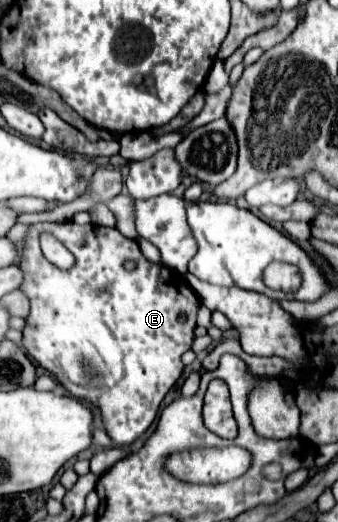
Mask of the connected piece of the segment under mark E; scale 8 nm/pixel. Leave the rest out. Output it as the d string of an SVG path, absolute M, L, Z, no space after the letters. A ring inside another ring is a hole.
M66 221L30 225L24 237L18 267L24 273L18 289L30 299L30 313L22 329L22 347L26 349L28 357L32 357L32 361L36 361L62 387L66 387L72 397L88 401L92 407L96 407L114 445L126 447L150 427L164 395L182 375L184 363L180 357L182 353L190 351L194 343L200 299L196 299L196 293L192 287L188 287L184 275L164 267L162 263L148 261L140 253L134 239L124 237L118 229L100 227L94 223L76 225L74 221ZM42 231L56 235L74 255L76 263L72 269L58 269L42 255L38 243L38 235ZM124 259L134 259L138 267L134 271L126 271ZM178 313L186 313L188 321L180 323Z

